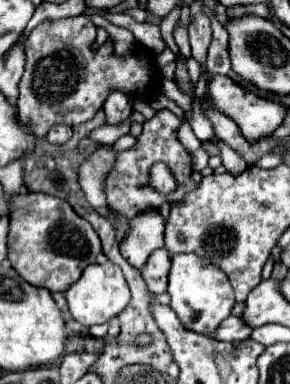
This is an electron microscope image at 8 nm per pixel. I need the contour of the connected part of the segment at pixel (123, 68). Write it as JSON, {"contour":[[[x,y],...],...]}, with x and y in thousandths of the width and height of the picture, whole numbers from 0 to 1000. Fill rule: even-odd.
{"contour":[[[224,44],[148,55],[93,96],[93,169],[66,211],[59,284],[79,315],[121,326],[121,346],[155,357],[183,326],[231,320],[245,331],[314,315],[341,284],[355,284],[383,237],[417,237],[479,263],[528,263],[555,232],[555,190],[534,169],[534,143],[514,128],[452,133],[397,148],[397,107],[376,96],[362,117],[328,138],[314,112],[328,107],[328,65],[293,44]]]}

